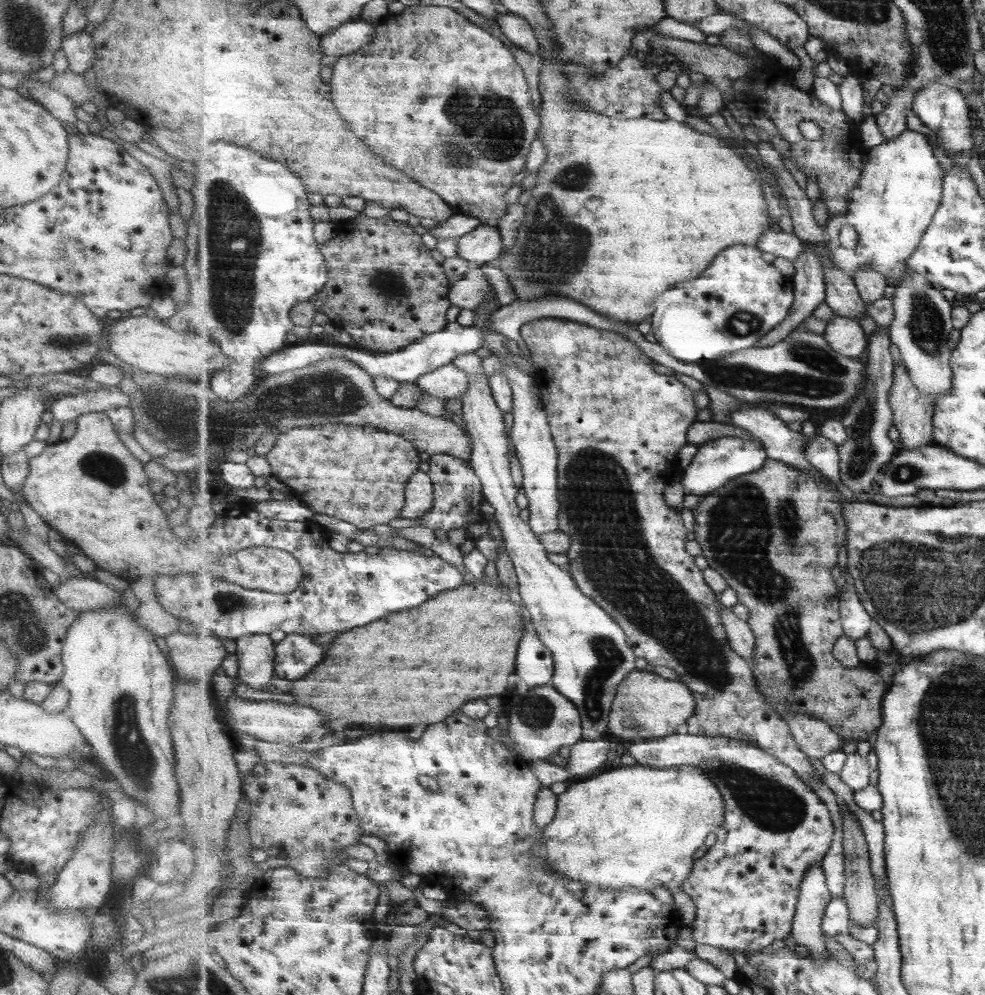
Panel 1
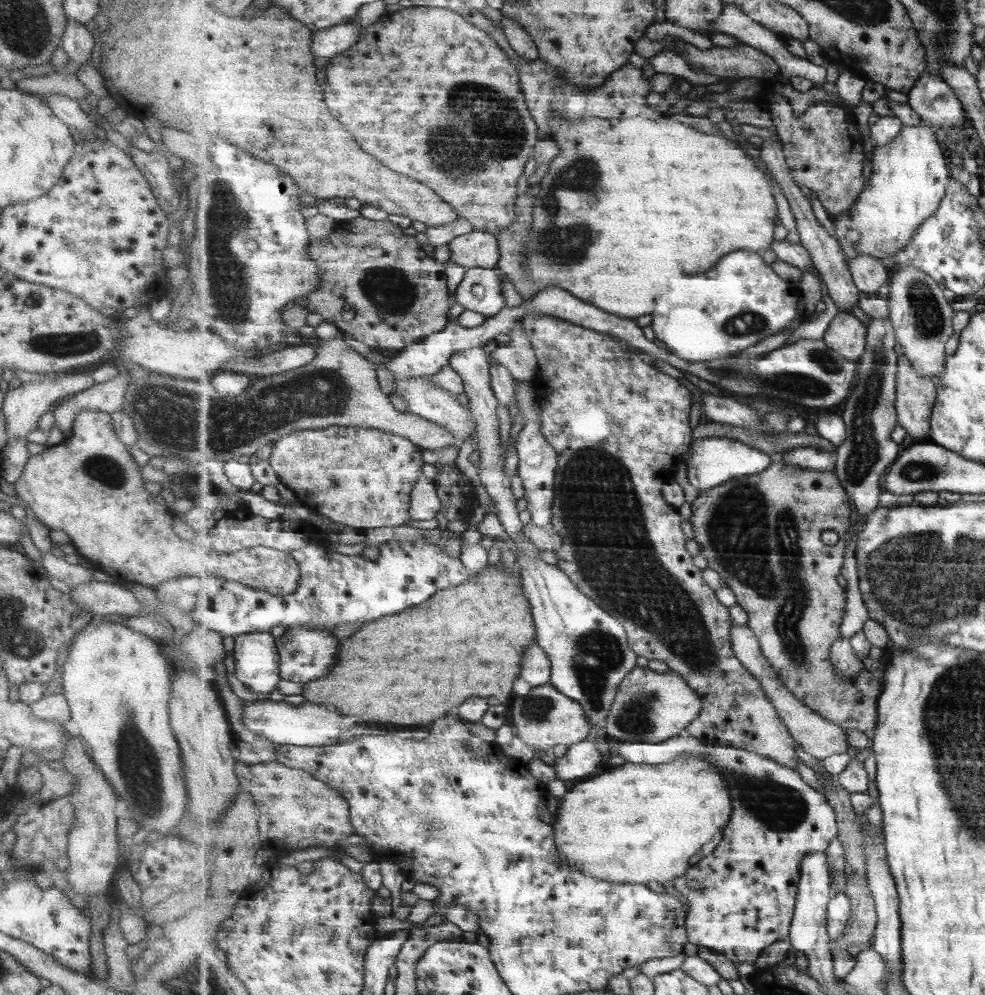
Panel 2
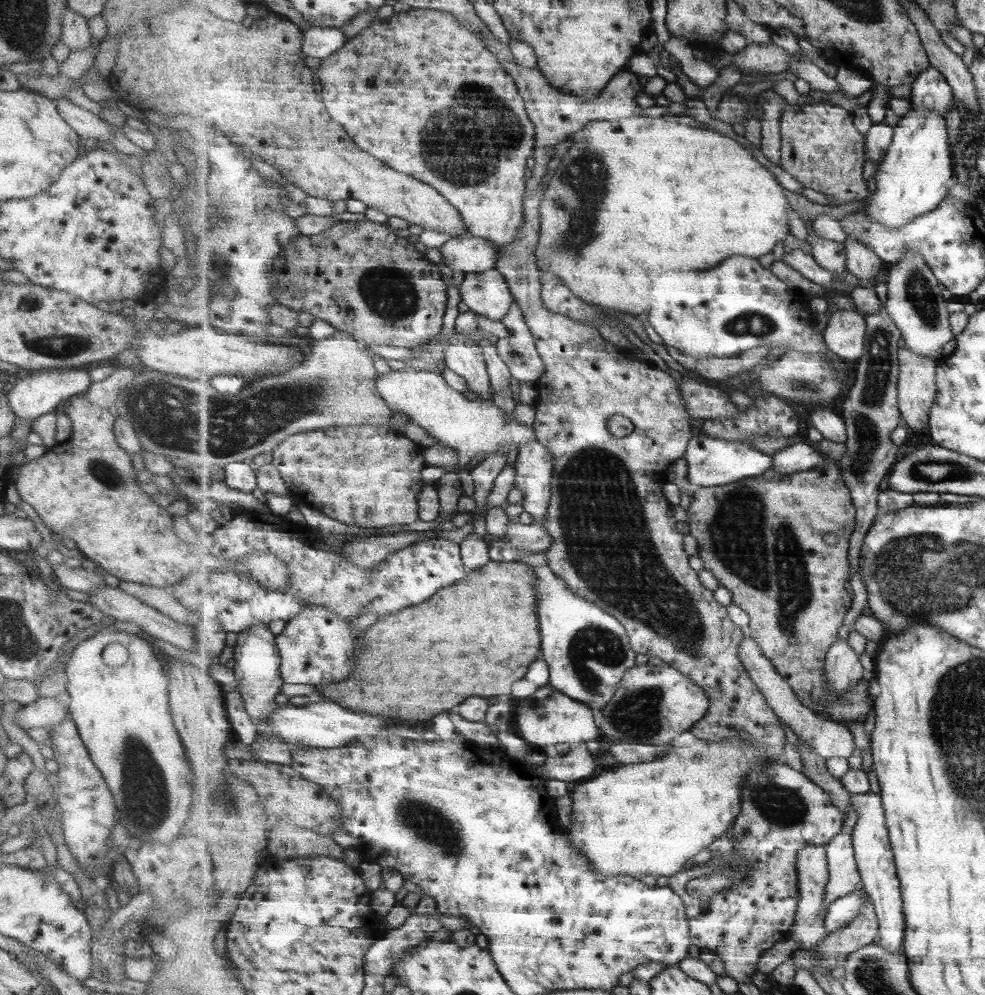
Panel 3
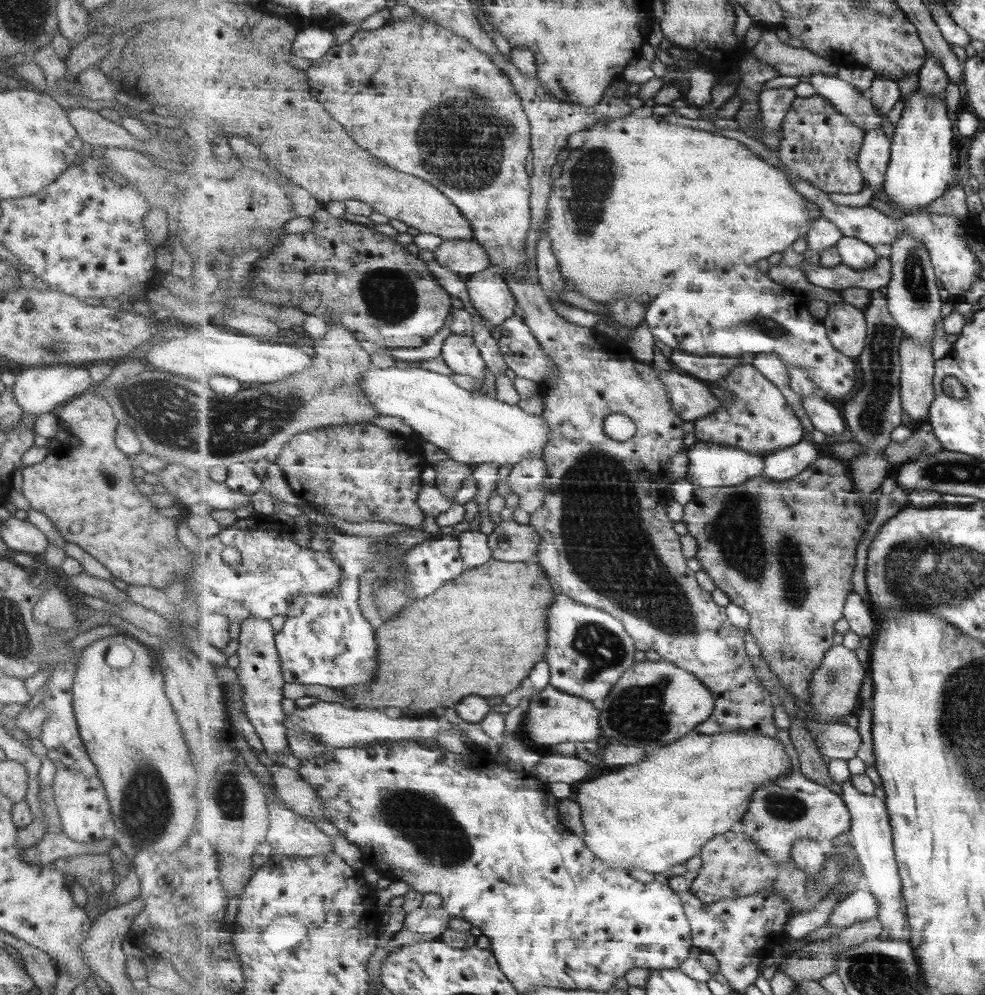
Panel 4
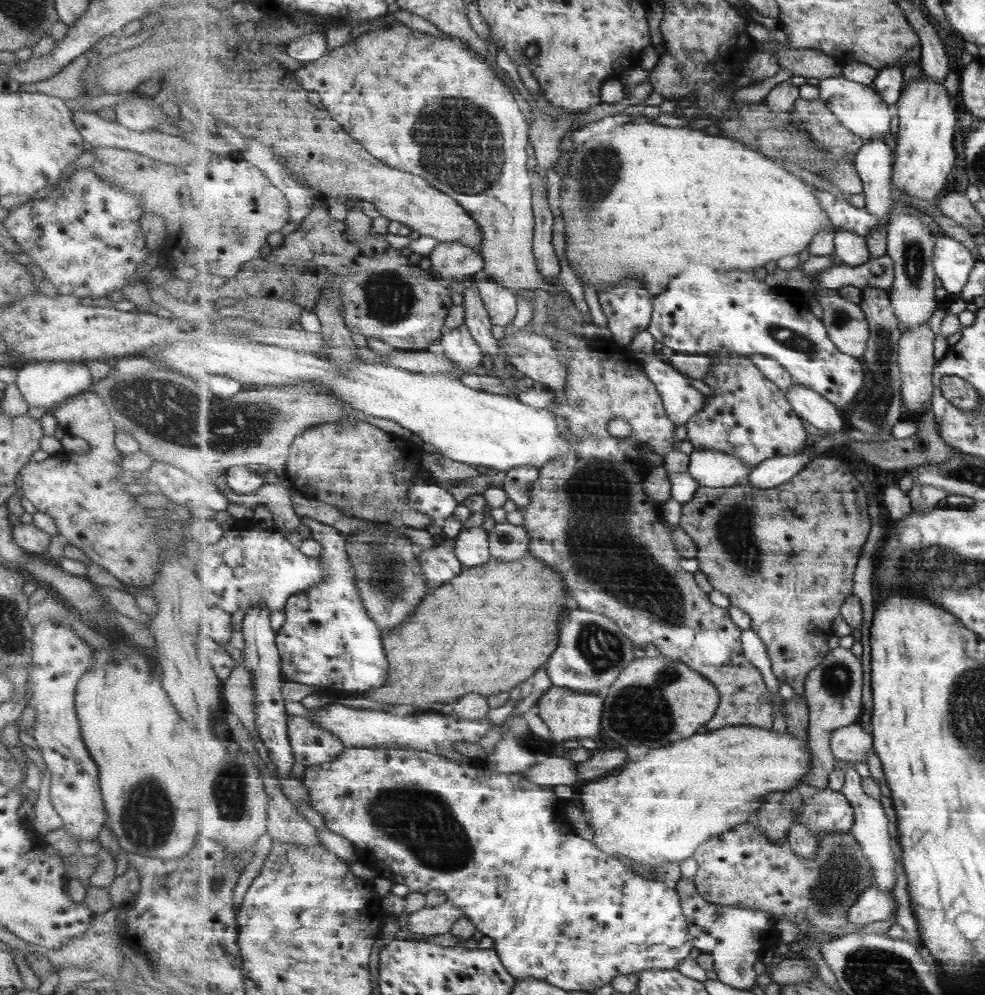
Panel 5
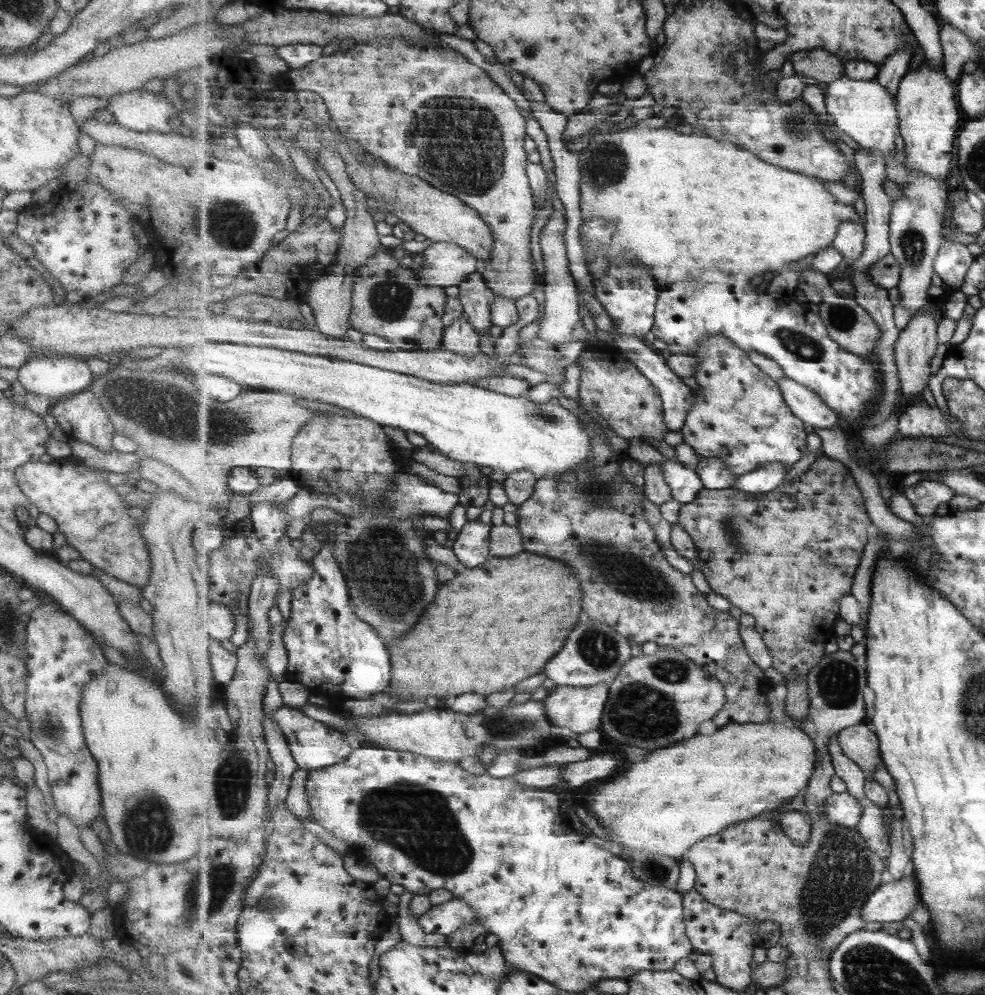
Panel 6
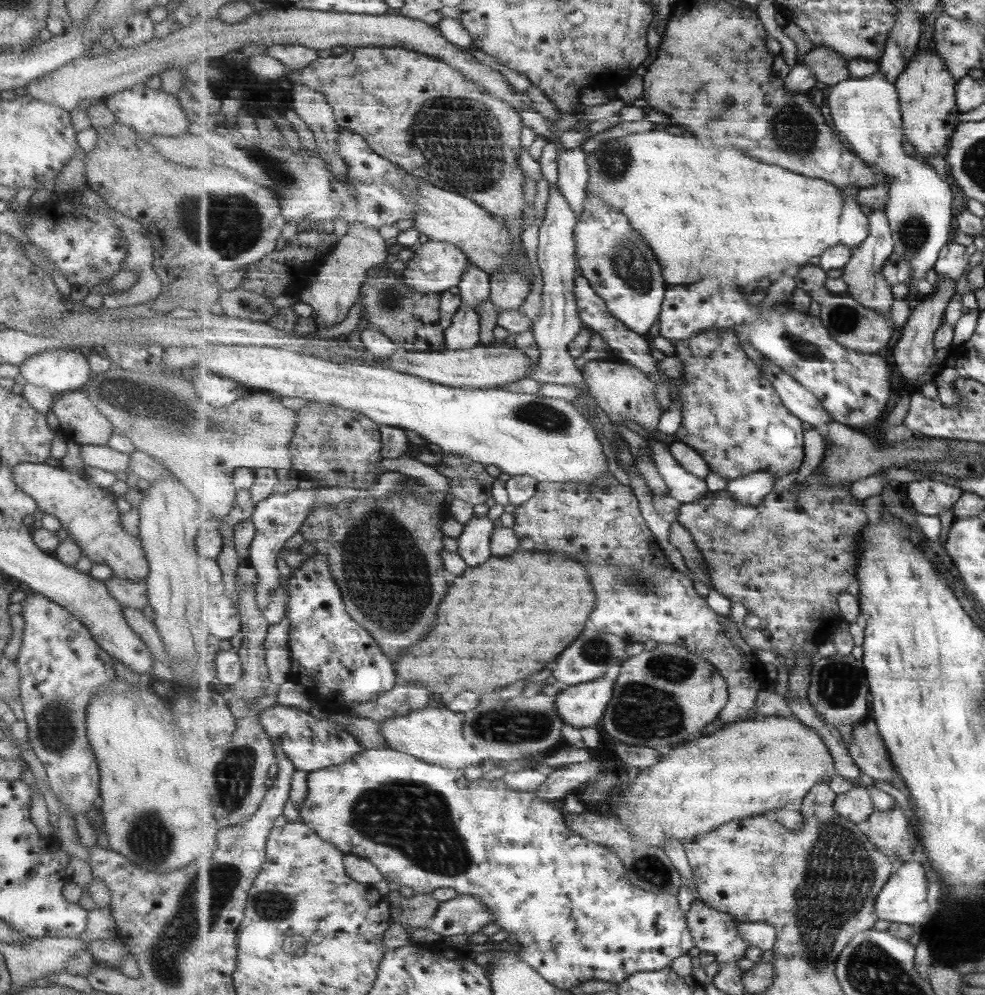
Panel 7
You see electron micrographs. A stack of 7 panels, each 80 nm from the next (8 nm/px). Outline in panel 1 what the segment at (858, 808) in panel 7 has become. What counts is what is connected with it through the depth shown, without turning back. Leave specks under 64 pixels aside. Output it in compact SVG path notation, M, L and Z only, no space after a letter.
M677 733L659 740L628 743L627 748L638 764L651 768L694 764L714 780L726 798L726 819L717 828L713 845L699 848L694 871L684 885L683 891L697 906L694 920L688 924L696 944L711 944L731 952L738 950L747 956L769 947L775 940L791 936L806 873L816 862L822 862L834 841L831 811L813 788L776 756L745 740Z

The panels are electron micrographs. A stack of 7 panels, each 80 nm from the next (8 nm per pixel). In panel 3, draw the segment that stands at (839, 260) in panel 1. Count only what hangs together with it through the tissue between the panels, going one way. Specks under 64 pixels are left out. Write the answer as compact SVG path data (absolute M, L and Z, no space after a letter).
M909 108L907 114L901 116L893 142L876 171L876 191L865 207L856 212L888 228L899 228L937 210L949 196L956 178L947 131L944 116Z

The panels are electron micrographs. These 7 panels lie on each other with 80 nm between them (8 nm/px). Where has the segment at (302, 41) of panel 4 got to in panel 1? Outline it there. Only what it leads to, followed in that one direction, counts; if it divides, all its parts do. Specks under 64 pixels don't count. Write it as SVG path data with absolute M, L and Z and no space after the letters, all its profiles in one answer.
M364 20L342 24L331 34L322 37L324 53L341 57L359 52L375 40L378 25Z

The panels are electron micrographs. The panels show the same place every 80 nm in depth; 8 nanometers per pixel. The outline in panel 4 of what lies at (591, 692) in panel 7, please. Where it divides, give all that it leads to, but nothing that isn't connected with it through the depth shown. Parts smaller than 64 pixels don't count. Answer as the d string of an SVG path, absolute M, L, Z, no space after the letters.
M549 686L537 696L530 698L526 719L523 720L523 739L530 739L543 746L555 746L563 742L595 742L601 736L602 726L597 706L587 699L571 696Z

